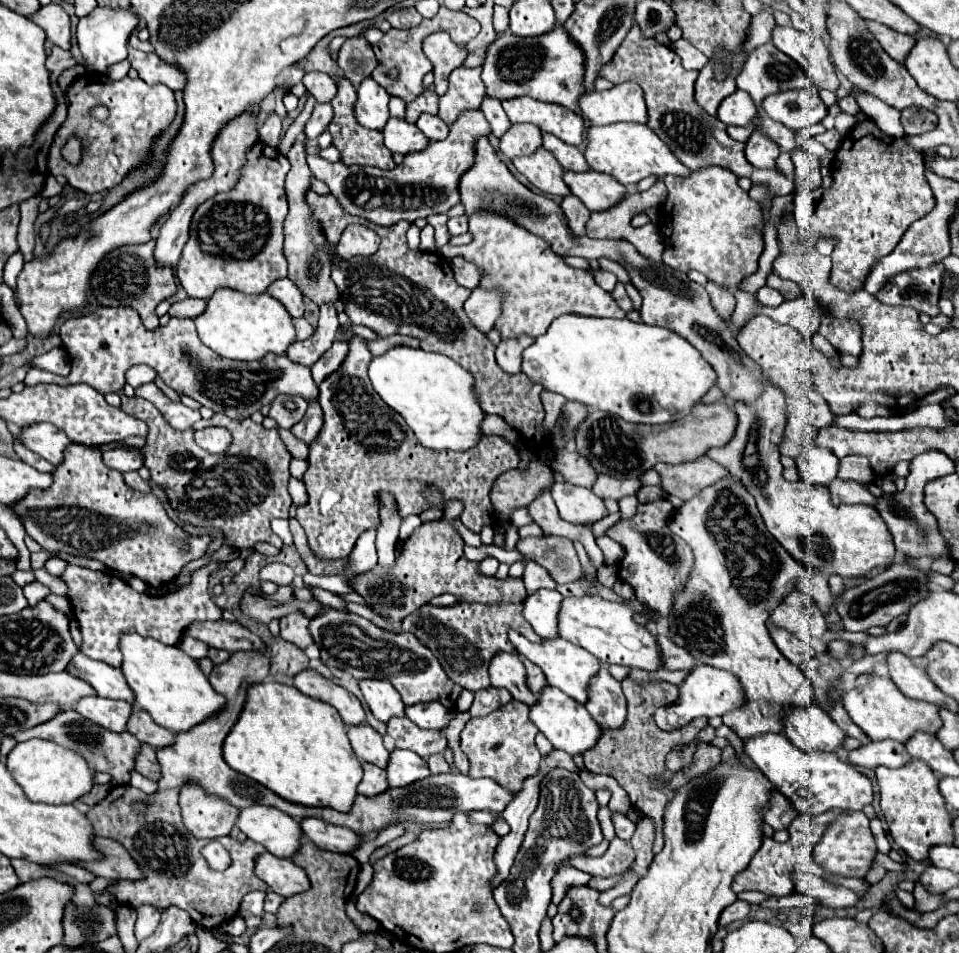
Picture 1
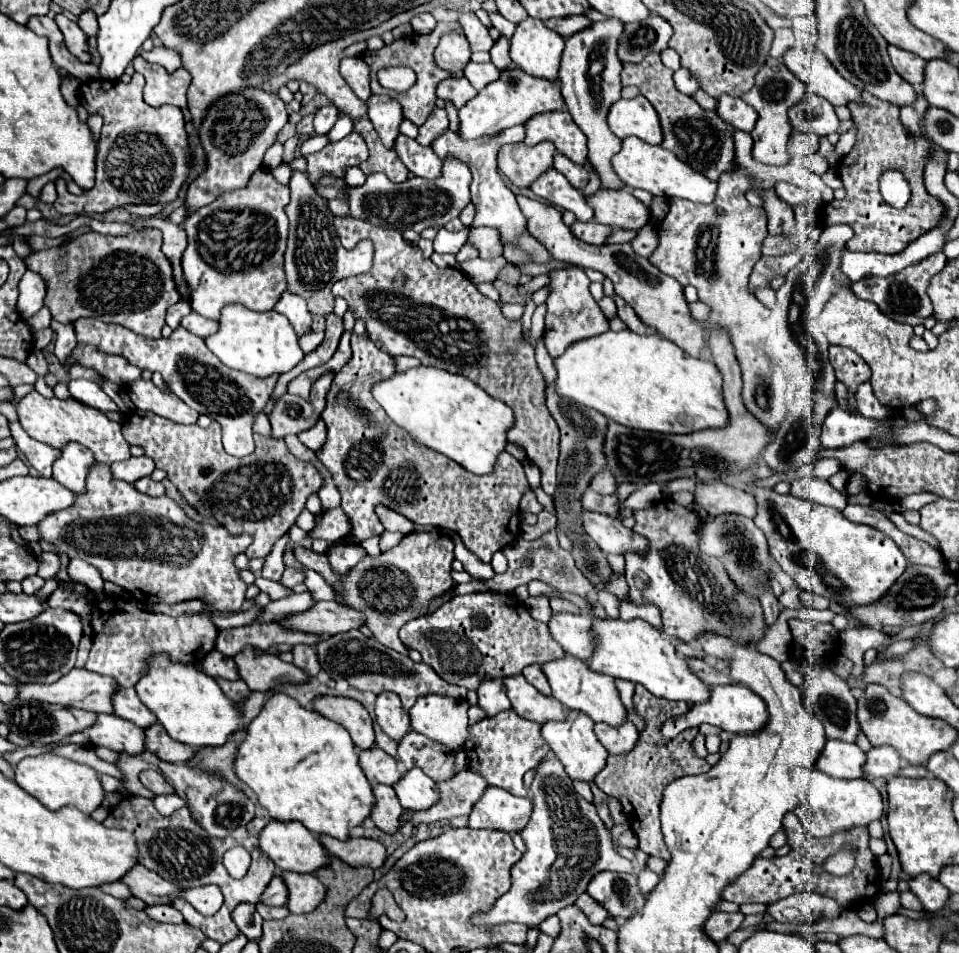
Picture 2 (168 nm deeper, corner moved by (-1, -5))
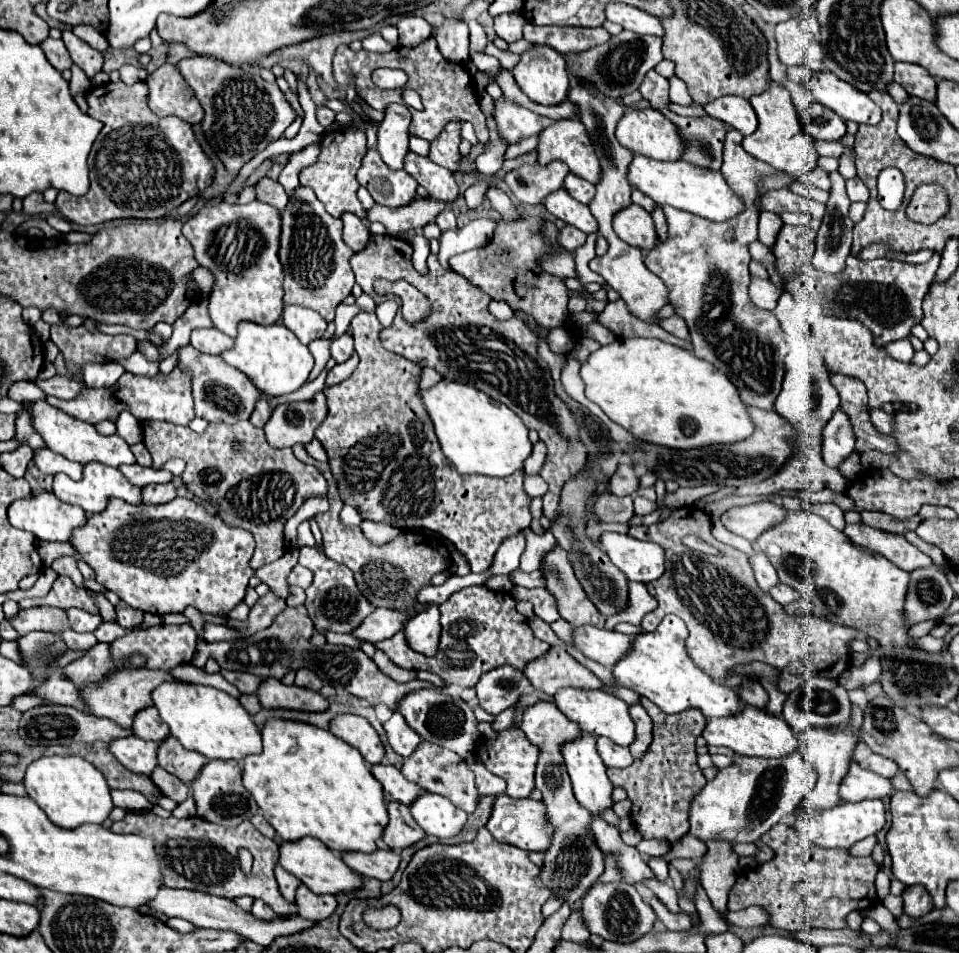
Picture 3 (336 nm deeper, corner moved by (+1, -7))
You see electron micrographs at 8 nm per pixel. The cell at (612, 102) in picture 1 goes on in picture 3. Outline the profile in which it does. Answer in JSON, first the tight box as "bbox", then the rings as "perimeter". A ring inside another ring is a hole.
{"bbox":[616,107,682,161],"perimeter":[[[650,107],[626,111],[618,121],[616,139],[632,153],[660,161],[674,161],[682,155],[682,139],[674,123]]]}

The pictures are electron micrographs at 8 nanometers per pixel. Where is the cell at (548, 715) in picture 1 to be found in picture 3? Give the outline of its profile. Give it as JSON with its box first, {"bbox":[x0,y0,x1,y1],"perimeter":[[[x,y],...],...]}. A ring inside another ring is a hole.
{"bbox":[560,733,612,815],"perimeter":[[[582,733],[582,737],[578,737],[574,741],[562,743],[560,753],[564,757],[564,765],[566,765],[566,771],[570,775],[570,781],[572,781],[574,795],[576,795],[578,803],[582,807],[586,807],[592,815],[596,815],[600,809],[612,807],[612,799],[610,799],[610,795],[612,795],[612,783],[606,777],[606,765],[604,765],[604,761],[598,757],[596,737],[588,735],[588,733]]]}

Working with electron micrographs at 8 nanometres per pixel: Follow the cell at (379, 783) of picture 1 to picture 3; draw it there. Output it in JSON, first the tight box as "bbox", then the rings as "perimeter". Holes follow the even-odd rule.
{"bbox":[382,801,426,849],"perimeter":[[[398,801],[388,803],[388,825],[382,833],[382,841],[392,849],[410,847],[412,843],[420,841],[426,833],[416,825],[406,805]]]}

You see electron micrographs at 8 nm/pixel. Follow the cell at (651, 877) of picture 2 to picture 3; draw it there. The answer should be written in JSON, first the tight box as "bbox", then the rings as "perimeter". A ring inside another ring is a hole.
{"bbox":[648,857,668,881],"perimeter":[[[654,857],[654,859],[650,859],[650,861],[648,861],[648,865],[650,865],[650,869],[652,869],[654,877],[658,877],[660,881],[664,881],[664,879],[668,877],[668,863],[666,863],[664,859]]]}

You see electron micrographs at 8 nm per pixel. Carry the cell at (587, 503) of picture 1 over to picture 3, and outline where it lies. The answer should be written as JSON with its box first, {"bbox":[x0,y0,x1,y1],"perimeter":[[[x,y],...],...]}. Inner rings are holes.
{"bbox":[600,531,664,583],"perimeter":[[[604,531],[600,545],[610,561],[632,581],[648,583],[664,573],[664,549],[624,533]]]}

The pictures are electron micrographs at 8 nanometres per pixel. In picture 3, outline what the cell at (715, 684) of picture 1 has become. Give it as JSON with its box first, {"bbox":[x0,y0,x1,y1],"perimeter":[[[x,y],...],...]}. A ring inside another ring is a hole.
{"bbox":[702,705,798,757],"perimeter":[[[744,705],[738,717],[706,719],[706,729],[702,731],[702,737],[708,741],[708,745],[726,745],[734,753],[752,757],[784,757],[798,747],[792,729],[782,717],[770,715],[766,709],[754,709],[752,705]]]}

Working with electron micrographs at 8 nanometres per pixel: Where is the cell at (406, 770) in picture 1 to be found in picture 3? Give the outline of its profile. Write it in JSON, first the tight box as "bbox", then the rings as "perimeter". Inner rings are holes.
{"bbox":[410,793,466,839],"perimeter":[[[422,793],[422,797],[410,807],[410,813],[428,835],[442,839],[458,835],[466,823],[466,813],[438,793]]]}

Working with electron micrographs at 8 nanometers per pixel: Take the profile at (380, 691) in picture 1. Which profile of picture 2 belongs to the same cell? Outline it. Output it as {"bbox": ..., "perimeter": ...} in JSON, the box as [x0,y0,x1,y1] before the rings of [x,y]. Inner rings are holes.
{"bbox":[376,693,410,741],"perimeter":[[[388,693],[378,695],[376,721],[382,727],[382,731],[394,741],[402,741],[404,735],[410,731],[410,717],[402,709],[402,703],[400,699],[396,699],[396,695],[388,695]]]}

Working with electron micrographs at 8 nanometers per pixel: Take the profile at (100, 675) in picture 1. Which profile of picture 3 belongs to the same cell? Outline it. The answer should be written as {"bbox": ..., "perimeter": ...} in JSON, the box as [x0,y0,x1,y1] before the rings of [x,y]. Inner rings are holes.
{"bbox":[132,707,170,741],"perimeter":[[[146,707],[140,709],[134,715],[132,721],[132,731],[136,737],[140,739],[150,739],[150,741],[162,741],[166,739],[166,735],[170,733],[164,725],[164,721],[158,717],[158,709],[156,707]]]}

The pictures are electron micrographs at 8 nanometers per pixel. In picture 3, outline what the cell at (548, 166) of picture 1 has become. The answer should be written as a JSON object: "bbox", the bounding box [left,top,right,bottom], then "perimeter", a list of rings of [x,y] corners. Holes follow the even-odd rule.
{"bbox":[544,189,598,233],"perimeter":[[[556,189],[554,193],[550,193],[550,197],[546,197],[544,207],[558,219],[566,221],[568,225],[578,227],[584,233],[592,233],[598,231],[598,223],[594,219],[594,215],[590,213],[588,205],[582,205],[580,201],[574,201],[574,197],[570,197],[566,193],[566,189]]]}

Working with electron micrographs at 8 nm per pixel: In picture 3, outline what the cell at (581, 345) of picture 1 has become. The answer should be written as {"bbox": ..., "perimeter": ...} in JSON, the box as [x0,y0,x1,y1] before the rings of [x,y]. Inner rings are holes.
{"bbox":[580,339,754,449],"perimeter":[[[616,339],[614,343],[602,345],[580,365],[580,377],[586,385],[586,399],[596,403],[612,421],[642,441],[674,449],[692,449],[714,443],[736,443],[754,431],[744,403],[738,397],[738,389],[724,373],[712,363],[694,357],[690,351],[658,339]]]}

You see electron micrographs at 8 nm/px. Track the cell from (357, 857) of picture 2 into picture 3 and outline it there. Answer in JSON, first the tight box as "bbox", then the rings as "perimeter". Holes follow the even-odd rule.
{"bbox":[340,849,400,881],"perimeter":[[[376,849],[374,853],[340,853],[340,857],[352,871],[366,877],[376,877],[378,881],[388,881],[400,865],[398,851],[390,849]]]}

